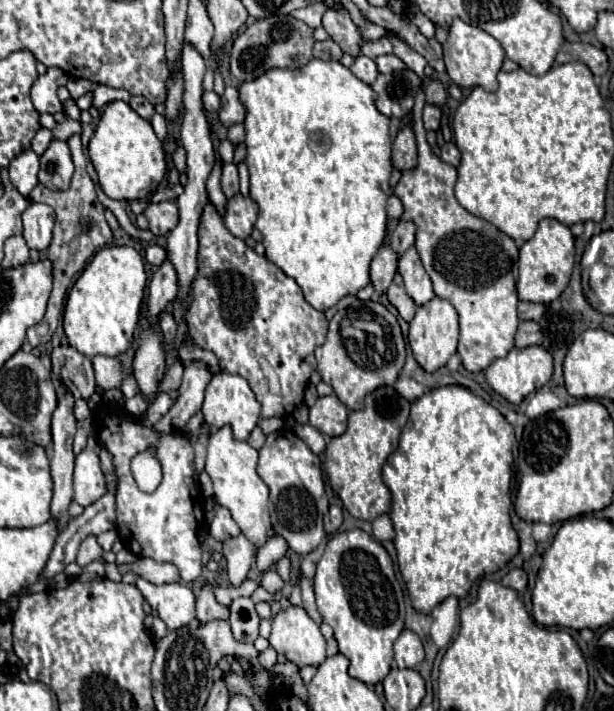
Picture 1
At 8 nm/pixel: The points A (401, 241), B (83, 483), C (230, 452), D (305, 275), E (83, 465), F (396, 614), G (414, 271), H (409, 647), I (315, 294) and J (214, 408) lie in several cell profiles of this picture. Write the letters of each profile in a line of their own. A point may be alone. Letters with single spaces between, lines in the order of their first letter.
A
B E
C
D I
F
G
H
J

